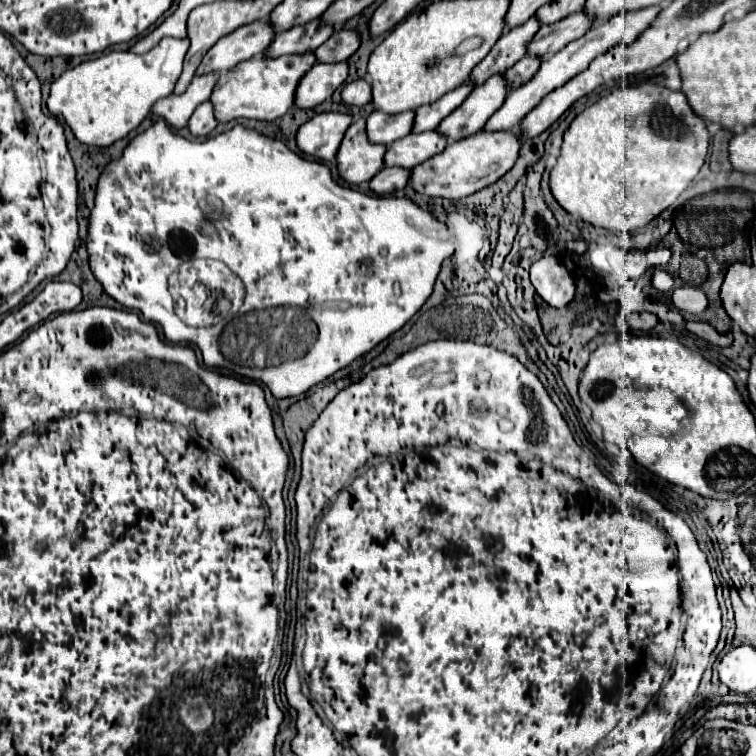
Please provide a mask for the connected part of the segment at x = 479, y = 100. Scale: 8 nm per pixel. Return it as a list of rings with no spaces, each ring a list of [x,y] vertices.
[[[492,75],[486,83],[476,85],[476,91],[472,91],[472,95],[468,95],[468,99],[456,111],[452,111],[444,123],[440,123],[438,131],[446,133],[450,141],[464,139],[476,131],[482,131],[486,121],[506,101],[508,93],[510,83],[504,79],[504,75]]]

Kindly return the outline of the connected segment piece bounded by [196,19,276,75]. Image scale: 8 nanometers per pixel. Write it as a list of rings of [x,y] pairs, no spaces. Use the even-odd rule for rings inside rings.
[[[268,19],[242,25],[240,29],[222,37],[204,55],[196,73],[198,75],[210,73],[210,71],[222,73],[222,71],[236,67],[240,61],[262,55],[270,47],[270,43],[274,41],[274,35],[276,35],[276,31]]]

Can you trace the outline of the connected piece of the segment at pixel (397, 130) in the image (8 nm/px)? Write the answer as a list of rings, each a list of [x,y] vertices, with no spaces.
[[[374,111],[366,119],[366,129],[372,143],[392,145],[396,139],[408,135],[414,127],[416,111],[404,111],[400,115],[388,115],[384,111]]]

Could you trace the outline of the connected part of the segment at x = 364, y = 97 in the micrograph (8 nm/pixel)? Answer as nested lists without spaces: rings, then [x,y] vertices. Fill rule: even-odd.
[[[356,79],[352,83],[348,83],[342,91],[342,101],[346,105],[358,105],[364,107],[368,103],[372,103],[372,87],[366,79]]]

